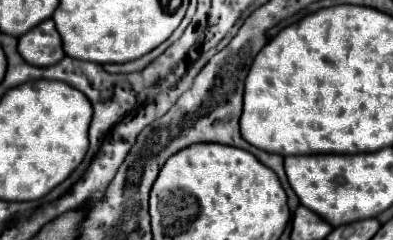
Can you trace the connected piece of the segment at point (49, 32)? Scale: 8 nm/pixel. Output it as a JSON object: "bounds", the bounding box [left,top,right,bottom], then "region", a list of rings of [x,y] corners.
{"bounds":[18,19,66,67],"region":[[[52,19],[40,23],[38,27],[34,27],[34,31],[22,35],[22,39],[18,39],[18,51],[30,65],[36,67],[50,67],[66,57],[62,39]]]}

